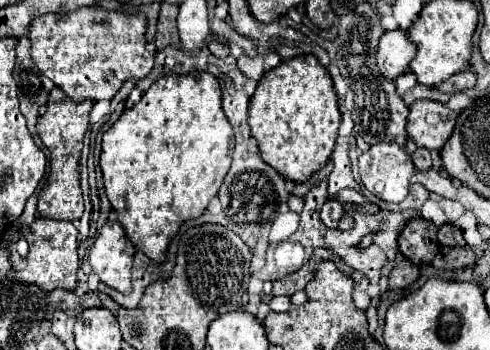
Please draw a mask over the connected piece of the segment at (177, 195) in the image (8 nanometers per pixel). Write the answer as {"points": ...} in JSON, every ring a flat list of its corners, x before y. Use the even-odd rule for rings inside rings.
{"points":[[209,72,165,74,143,94,143,98,103,134,101,170,105,194,117,210,117,220,127,232,127,238,151,260,165,262,169,240,177,234,183,220,197,218,205,212,209,200,217,196,223,178,231,166,233,130,221,108,221,88]]}

